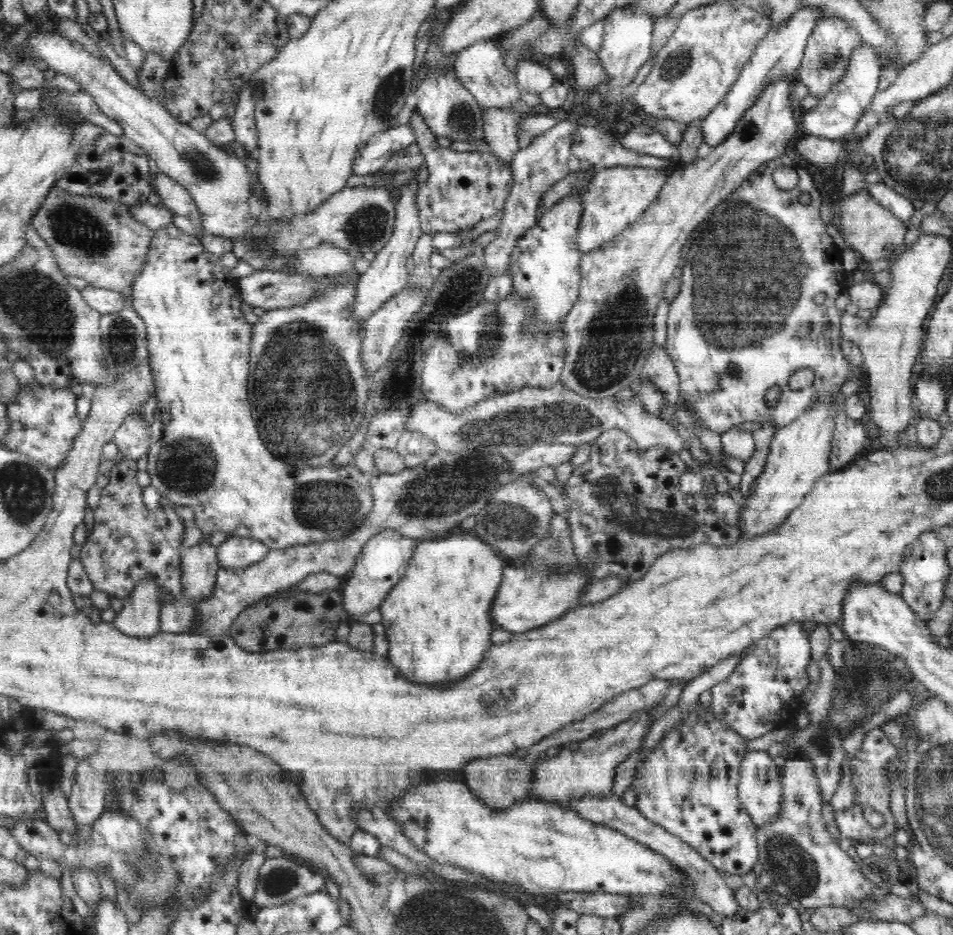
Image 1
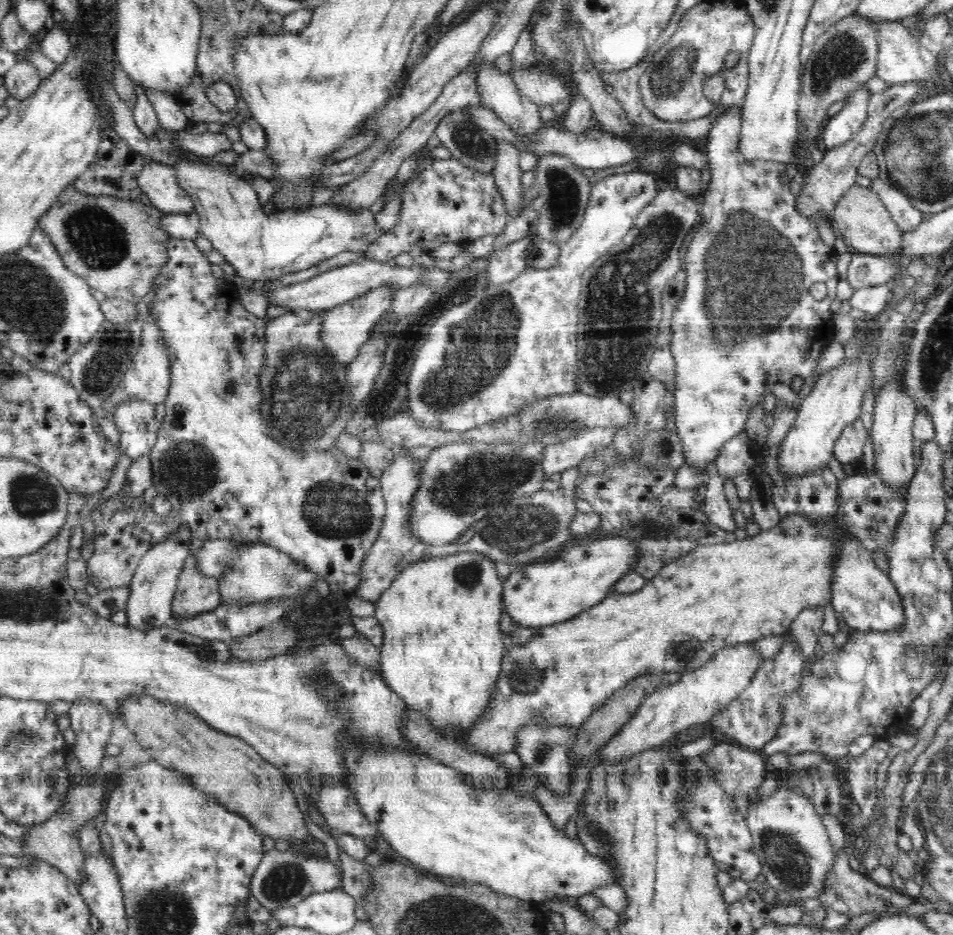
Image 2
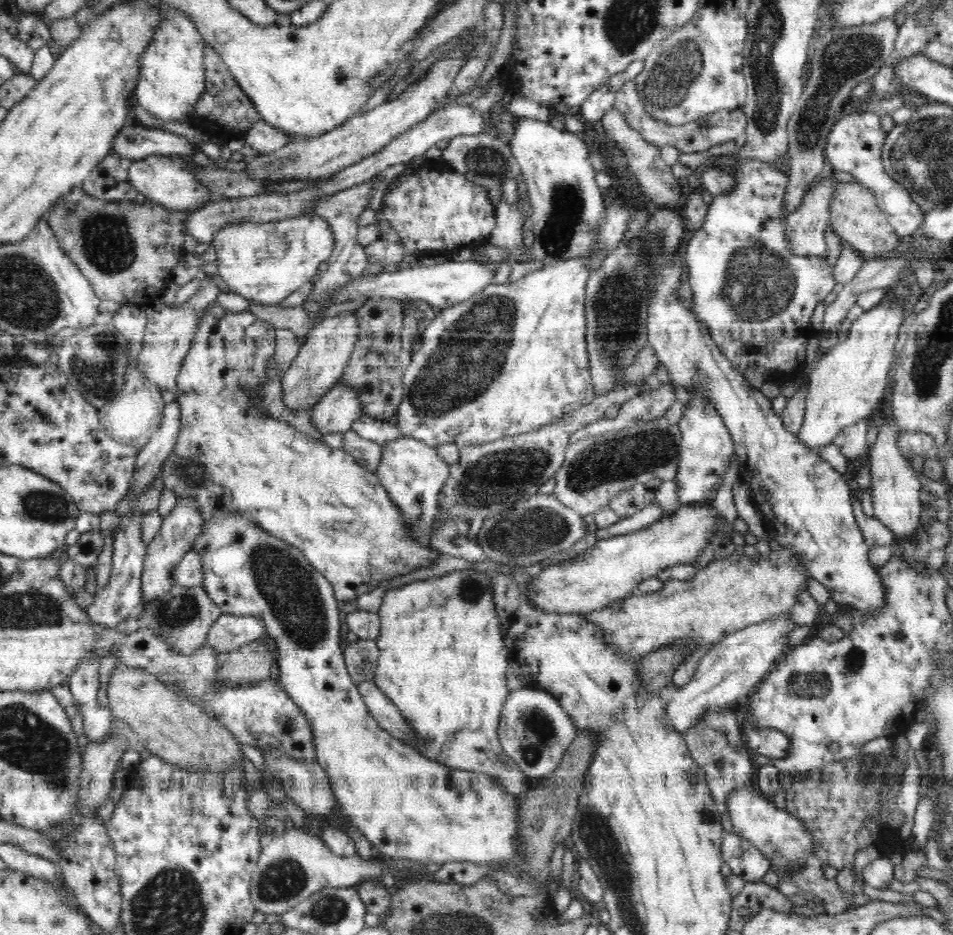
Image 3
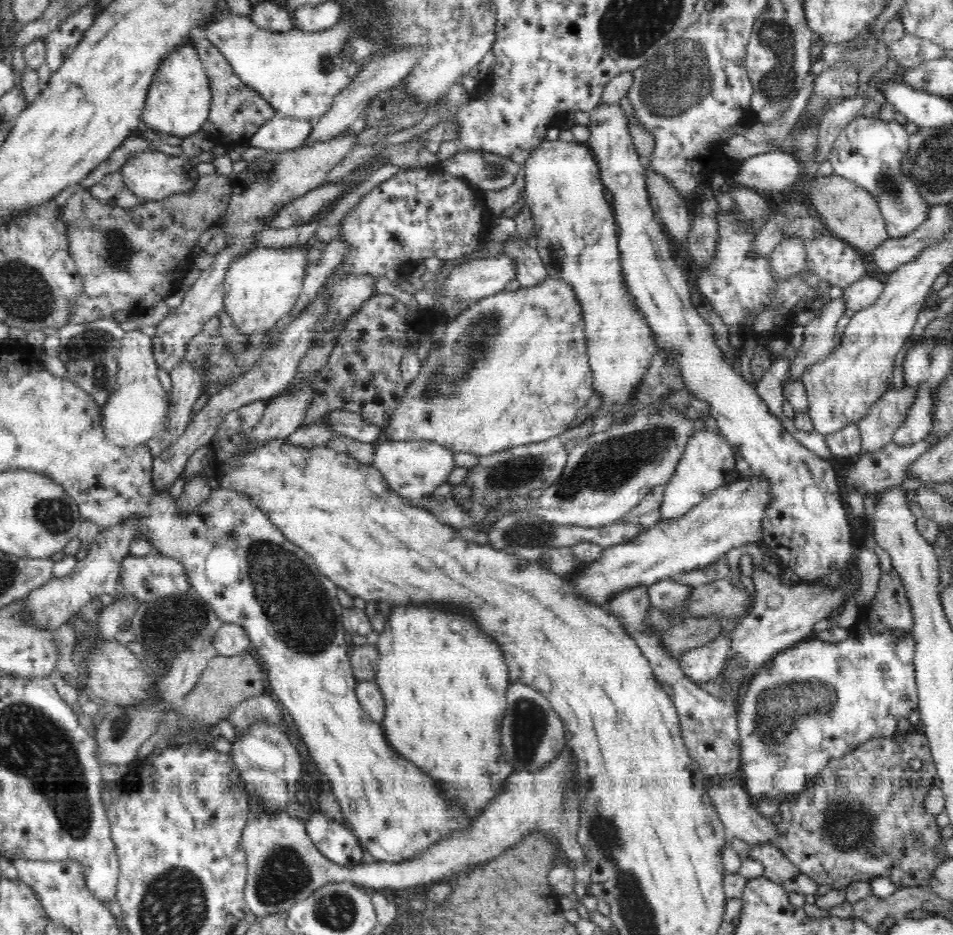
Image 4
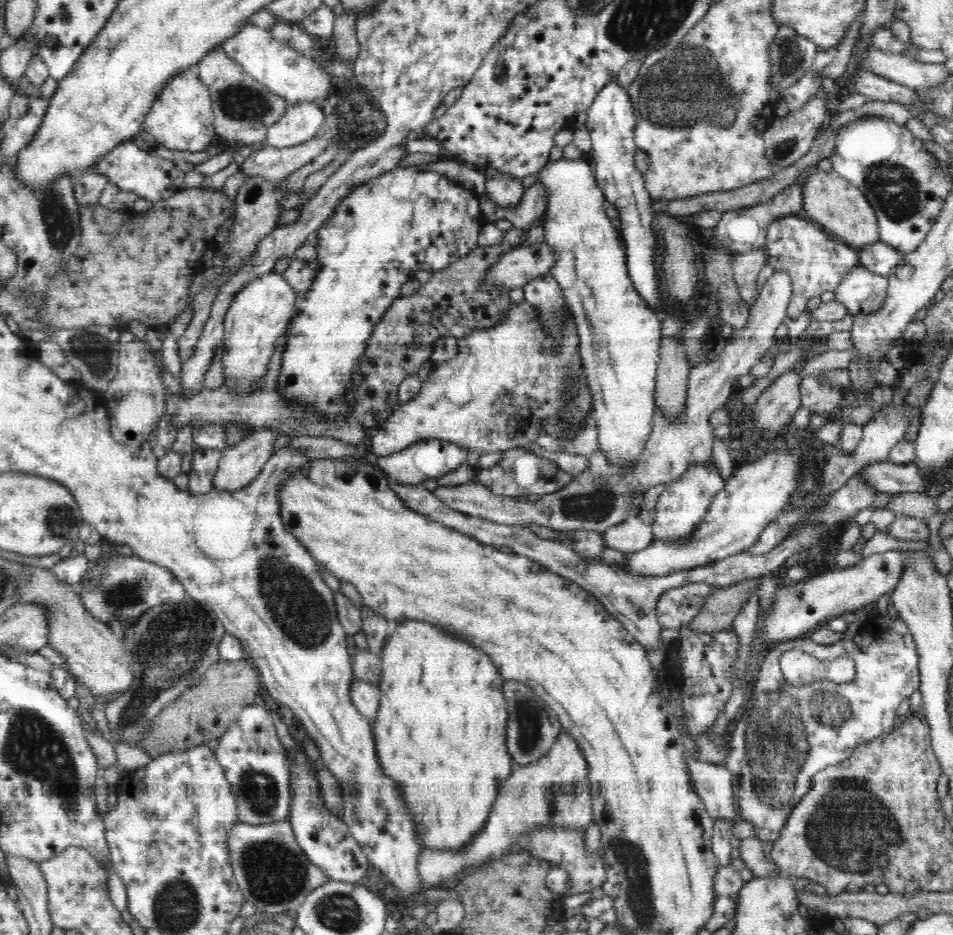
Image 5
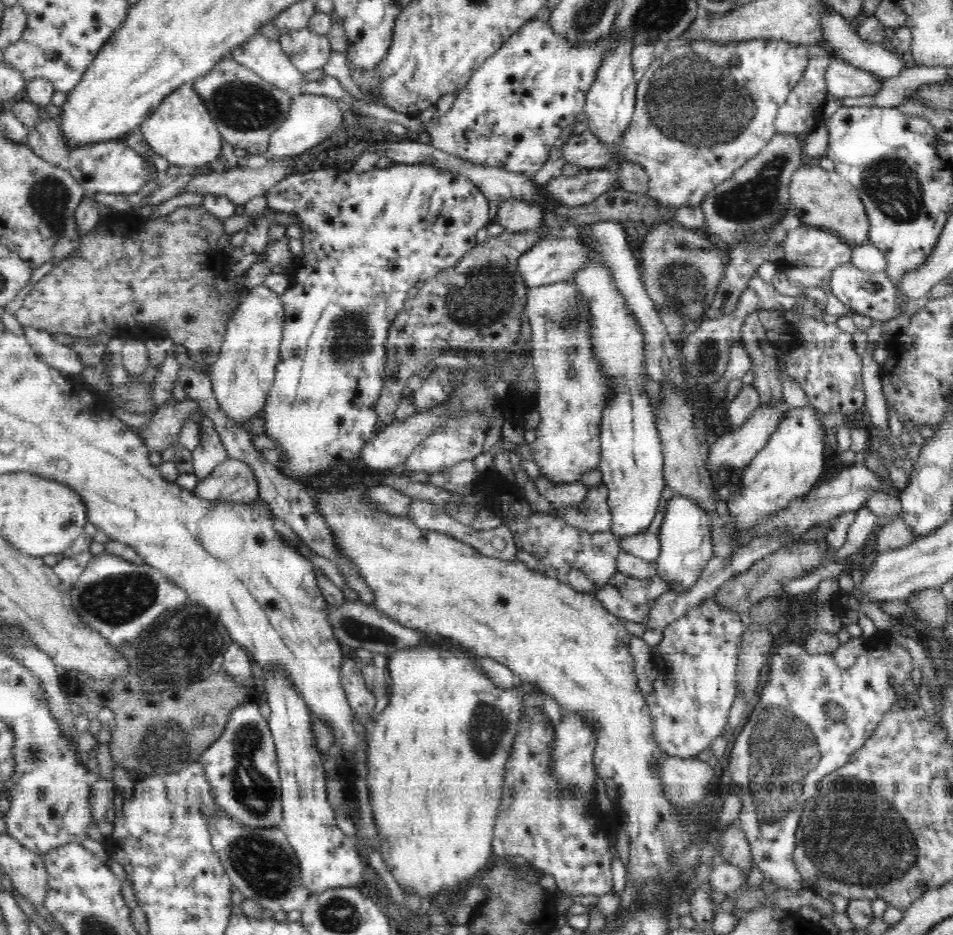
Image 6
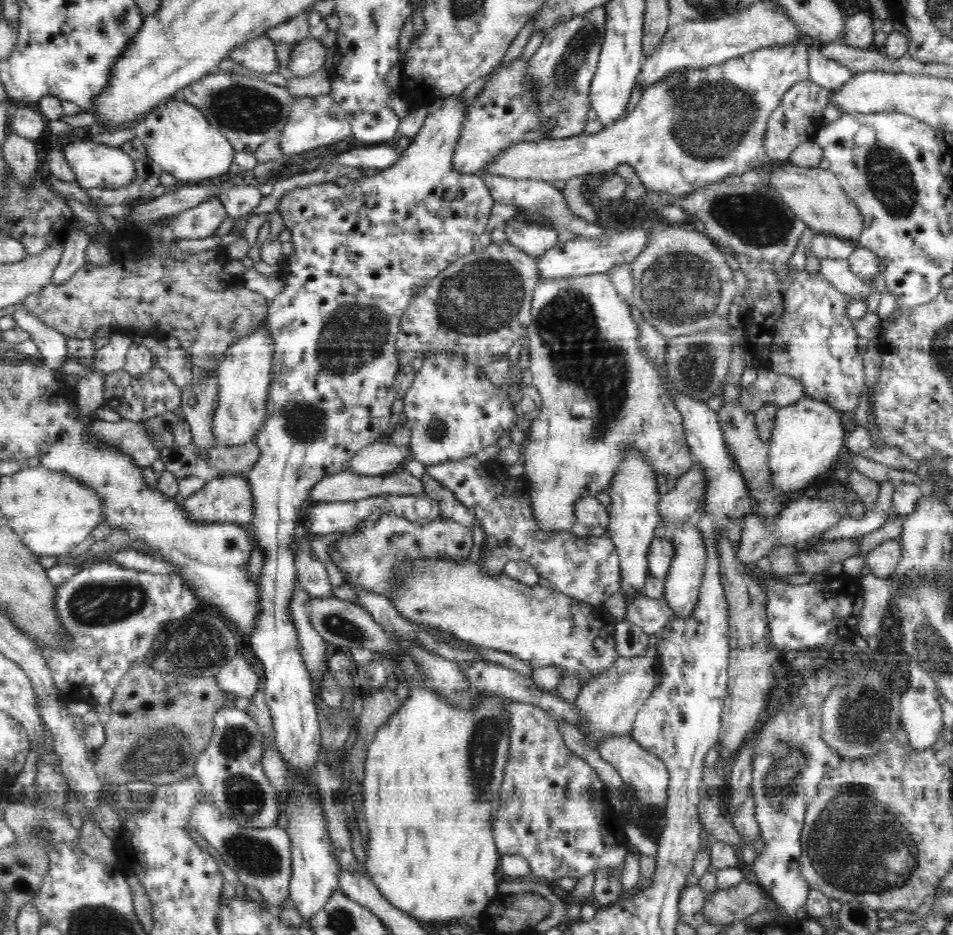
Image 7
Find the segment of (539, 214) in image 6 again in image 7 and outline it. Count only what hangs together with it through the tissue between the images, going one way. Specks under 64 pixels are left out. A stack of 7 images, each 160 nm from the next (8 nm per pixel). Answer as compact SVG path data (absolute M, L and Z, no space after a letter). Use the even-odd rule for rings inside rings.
M516 216L506 221L503 232L512 245L526 251L535 259L558 242L556 229L540 225L540 223L522 221Z

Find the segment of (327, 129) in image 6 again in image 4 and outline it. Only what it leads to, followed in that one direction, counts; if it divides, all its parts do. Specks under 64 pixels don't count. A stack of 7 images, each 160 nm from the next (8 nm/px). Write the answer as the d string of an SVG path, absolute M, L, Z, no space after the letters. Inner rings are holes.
M276 113L247 141L247 145L270 151L283 151L301 147L312 132L310 120L298 120Z

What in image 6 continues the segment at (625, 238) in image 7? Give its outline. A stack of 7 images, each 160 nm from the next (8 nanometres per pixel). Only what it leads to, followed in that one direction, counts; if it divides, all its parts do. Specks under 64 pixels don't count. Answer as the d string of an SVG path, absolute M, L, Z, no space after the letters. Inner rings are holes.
M576 235L572 238L554 236L544 236L544 238L541 238L528 252L521 254L521 257L517 260L517 267L525 285L531 288L550 283L570 281L573 274L577 273L577 270L582 268L587 261L587 248L581 242L582 240L579 240Z

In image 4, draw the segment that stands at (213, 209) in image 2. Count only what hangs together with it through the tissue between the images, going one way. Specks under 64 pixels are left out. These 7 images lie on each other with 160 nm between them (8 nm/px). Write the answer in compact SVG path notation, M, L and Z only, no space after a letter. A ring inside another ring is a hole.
M256 247L229 264L223 278L224 310L232 318L233 327L240 334L246 334L248 345L252 341L260 342L264 333L270 334L278 320L293 310L302 292L306 270L313 262L308 258L306 247Z

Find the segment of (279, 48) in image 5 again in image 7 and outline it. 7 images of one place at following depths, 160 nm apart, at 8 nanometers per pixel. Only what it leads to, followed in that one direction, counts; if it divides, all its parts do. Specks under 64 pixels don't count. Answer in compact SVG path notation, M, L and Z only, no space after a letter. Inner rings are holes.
M262 34L255 40L238 46L229 54L229 58L252 71L275 74L276 69L281 67L275 48L275 42Z

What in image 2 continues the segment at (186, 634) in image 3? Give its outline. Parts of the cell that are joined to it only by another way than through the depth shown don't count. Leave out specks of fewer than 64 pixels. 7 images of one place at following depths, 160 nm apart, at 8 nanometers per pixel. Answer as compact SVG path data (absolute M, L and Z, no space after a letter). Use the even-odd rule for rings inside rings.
M188 556L178 576L176 594L171 604L173 618L209 613L221 603L219 580L202 574L197 558Z

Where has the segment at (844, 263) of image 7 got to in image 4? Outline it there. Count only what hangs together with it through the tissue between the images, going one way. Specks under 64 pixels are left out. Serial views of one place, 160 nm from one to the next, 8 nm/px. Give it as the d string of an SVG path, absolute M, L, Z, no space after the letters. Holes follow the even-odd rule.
M862 276L860 280L843 289L842 297L846 308L852 312L860 311L874 304L883 293L885 284L872 276Z

